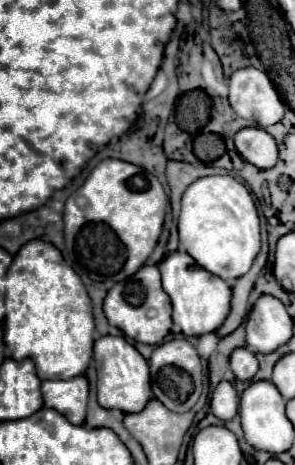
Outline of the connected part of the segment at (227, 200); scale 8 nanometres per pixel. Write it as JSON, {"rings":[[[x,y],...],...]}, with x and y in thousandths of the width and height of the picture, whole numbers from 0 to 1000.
{"rings":[[[695,378],[661,387],[620,417],[607,460],[607,520],[634,546],[702,585],[797,602],[844,585],[885,538],[885,482],[851,413],[790,378]]]}

